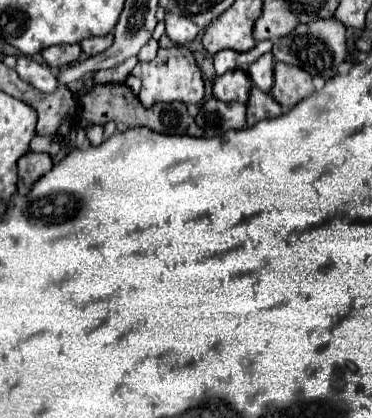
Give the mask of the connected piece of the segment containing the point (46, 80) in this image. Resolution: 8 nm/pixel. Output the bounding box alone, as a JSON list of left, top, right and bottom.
[16,54,58,92]

